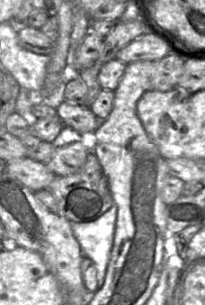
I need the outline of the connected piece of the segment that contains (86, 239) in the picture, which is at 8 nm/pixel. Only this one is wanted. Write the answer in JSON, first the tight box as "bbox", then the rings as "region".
{"bbox":[70,203,117,288],"region":[[[113,203],[106,212],[92,221],[72,221],[70,224],[82,253],[95,263],[97,288],[101,287],[105,280],[113,246],[116,219],[117,206]]]}

